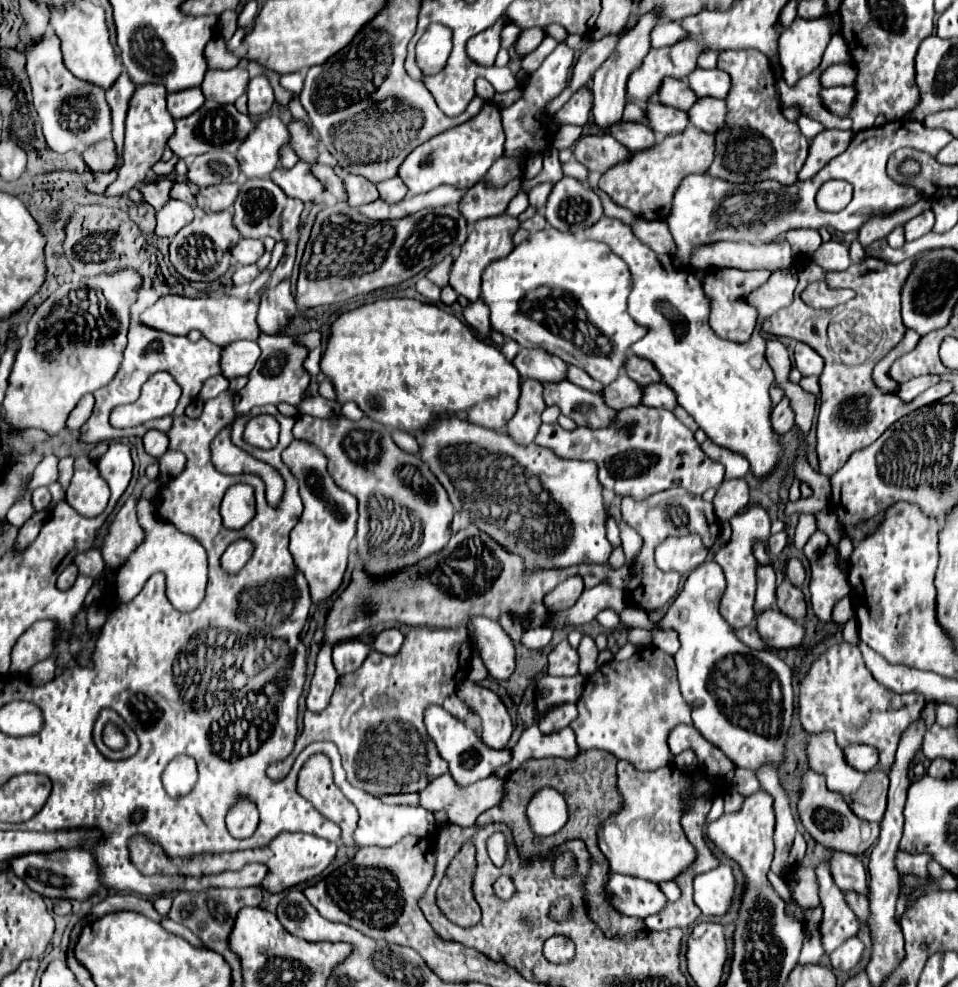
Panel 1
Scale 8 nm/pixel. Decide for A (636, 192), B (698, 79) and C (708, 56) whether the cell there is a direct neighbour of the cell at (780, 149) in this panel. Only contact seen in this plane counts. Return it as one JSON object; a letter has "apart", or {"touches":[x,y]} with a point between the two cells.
{"A":{"touches":[713,154]},"B":{"touches":[729,76]},"C":{"touches":[717,59]}}

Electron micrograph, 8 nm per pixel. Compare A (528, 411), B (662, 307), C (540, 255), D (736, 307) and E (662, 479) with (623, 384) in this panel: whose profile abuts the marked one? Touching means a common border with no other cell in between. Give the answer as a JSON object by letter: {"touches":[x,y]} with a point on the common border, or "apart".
{"A":"apart","B":"apart","C":{"touches":[615,379]},"D":"apart","E":{"touches":[629,407]}}

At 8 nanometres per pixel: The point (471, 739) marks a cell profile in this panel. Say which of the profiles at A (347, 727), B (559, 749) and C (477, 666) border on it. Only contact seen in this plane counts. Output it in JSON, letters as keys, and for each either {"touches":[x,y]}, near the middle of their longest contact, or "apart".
{"A":{"touches":[432,738]},"B":{"touches":[506,764]},"C":"apart"}

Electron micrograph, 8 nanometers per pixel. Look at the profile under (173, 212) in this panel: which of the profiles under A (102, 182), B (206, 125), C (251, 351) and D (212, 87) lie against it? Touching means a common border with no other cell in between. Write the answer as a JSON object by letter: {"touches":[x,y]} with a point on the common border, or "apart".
{"A":"apart","B":"apart","C":"apart","D":"apart"}

